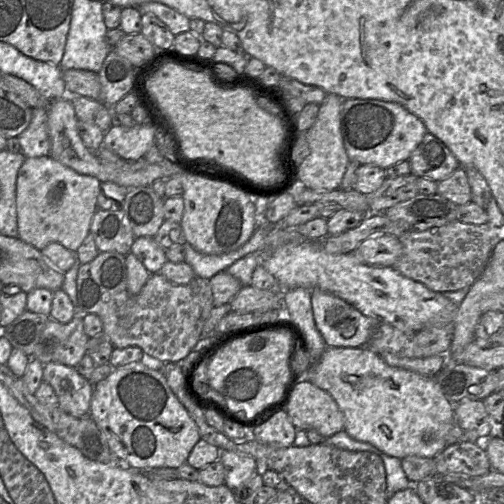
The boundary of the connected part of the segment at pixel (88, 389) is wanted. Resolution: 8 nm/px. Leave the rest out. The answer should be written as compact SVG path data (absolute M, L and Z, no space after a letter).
M55 362L47 363L43 366L43 380L54 389L59 400L58 407L61 410L74 417L89 415L94 385L80 375L75 367Z

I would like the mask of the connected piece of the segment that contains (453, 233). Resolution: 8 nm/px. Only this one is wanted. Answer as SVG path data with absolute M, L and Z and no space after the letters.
M458 220L425 230L408 230L398 238L403 245L403 252L392 267L436 292L470 287L482 274L493 250L486 226Z

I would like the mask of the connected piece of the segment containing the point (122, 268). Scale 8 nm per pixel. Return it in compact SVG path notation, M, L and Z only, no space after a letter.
M99 252L98 255L91 262L81 264L78 270L76 283L78 301L77 314L86 315L89 313L93 313L98 315L103 323L103 333L108 337L109 341L111 342L114 348L137 346L140 347L144 353L163 363L178 363L192 351L192 349L199 341L205 321L208 319L211 310L214 307L209 279L202 277L195 277L192 281L185 285L175 285L169 282L161 274L155 273L150 275L147 282L144 284L144 286L137 295L130 294L127 289L127 270L125 255L120 254L118 252Z

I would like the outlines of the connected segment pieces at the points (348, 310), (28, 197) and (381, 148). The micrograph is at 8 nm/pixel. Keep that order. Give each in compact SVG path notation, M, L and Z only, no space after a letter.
M319 288L311 290L311 305L316 327L327 347L367 345L377 324L371 317L365 316L338 296Z
M50 156L26 158L16 182L18 238L39 250L56 242L76 252L90 233L100 184L96 177L79 174Z
M343 99L341 132L350 161L386 169L408 160L427 132L423 121L397 102L379 99Z

